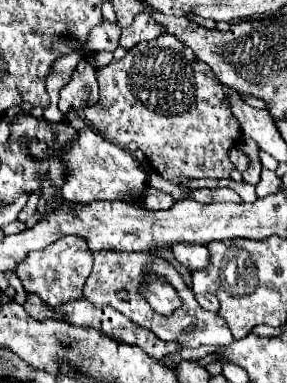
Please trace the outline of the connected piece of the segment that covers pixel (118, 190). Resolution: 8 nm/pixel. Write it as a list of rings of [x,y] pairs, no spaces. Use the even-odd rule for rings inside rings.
[[[74,111],[66,115],[68,123],[78,129],[78,139],[72,145],[66,145],[66,153],[62,155],[64,167],[66,167],[66,183],[62,187],[62,197],[70,203],[90,205],[94,201],[126,201],[126,203],[140,203],[144,199],[144,185],[146,185],[146,173],[134,157],[114,145],[102,139],[98,133],[94,133],[88,123]]]

